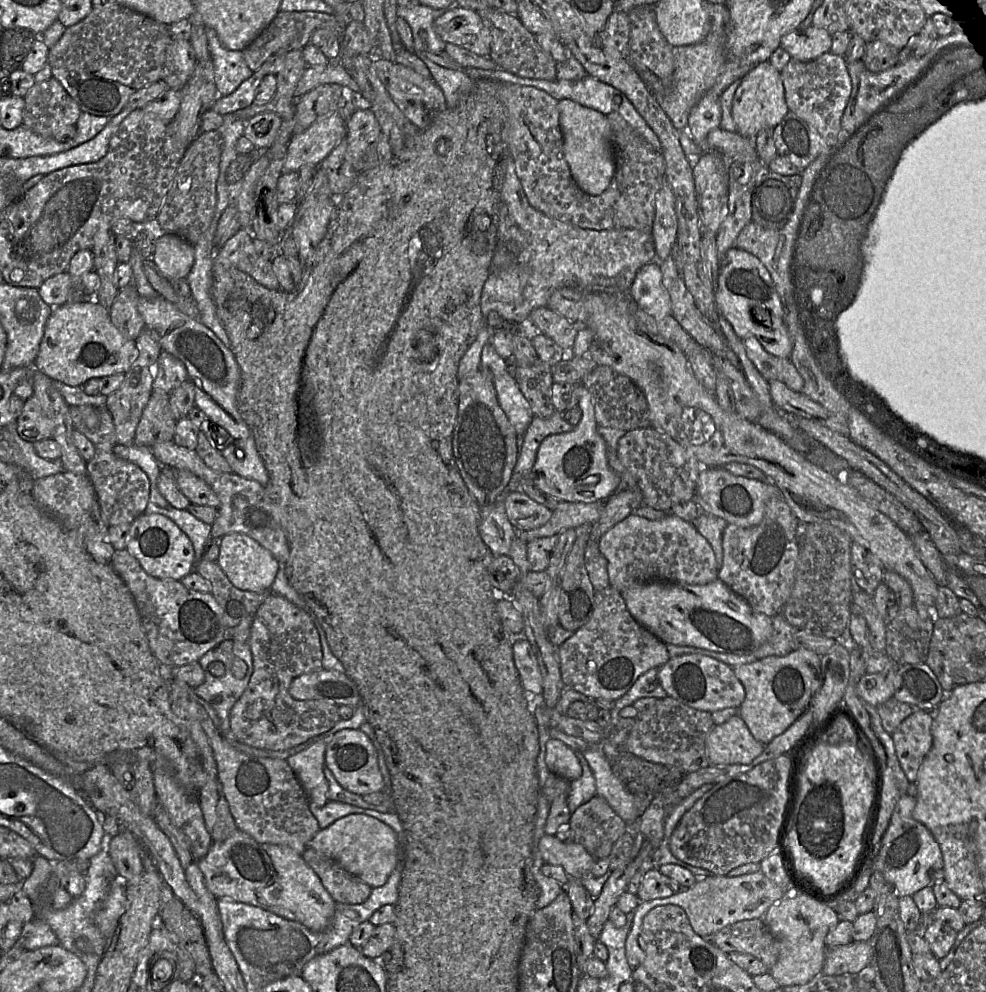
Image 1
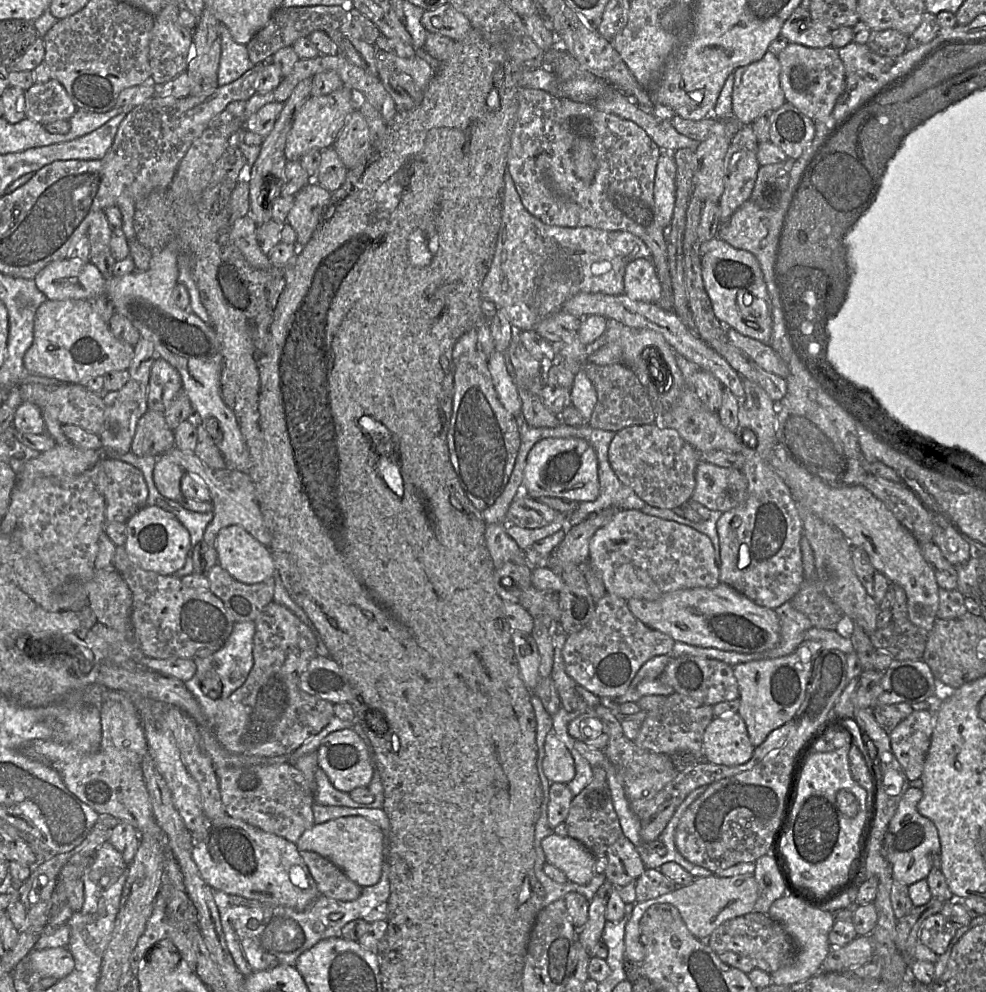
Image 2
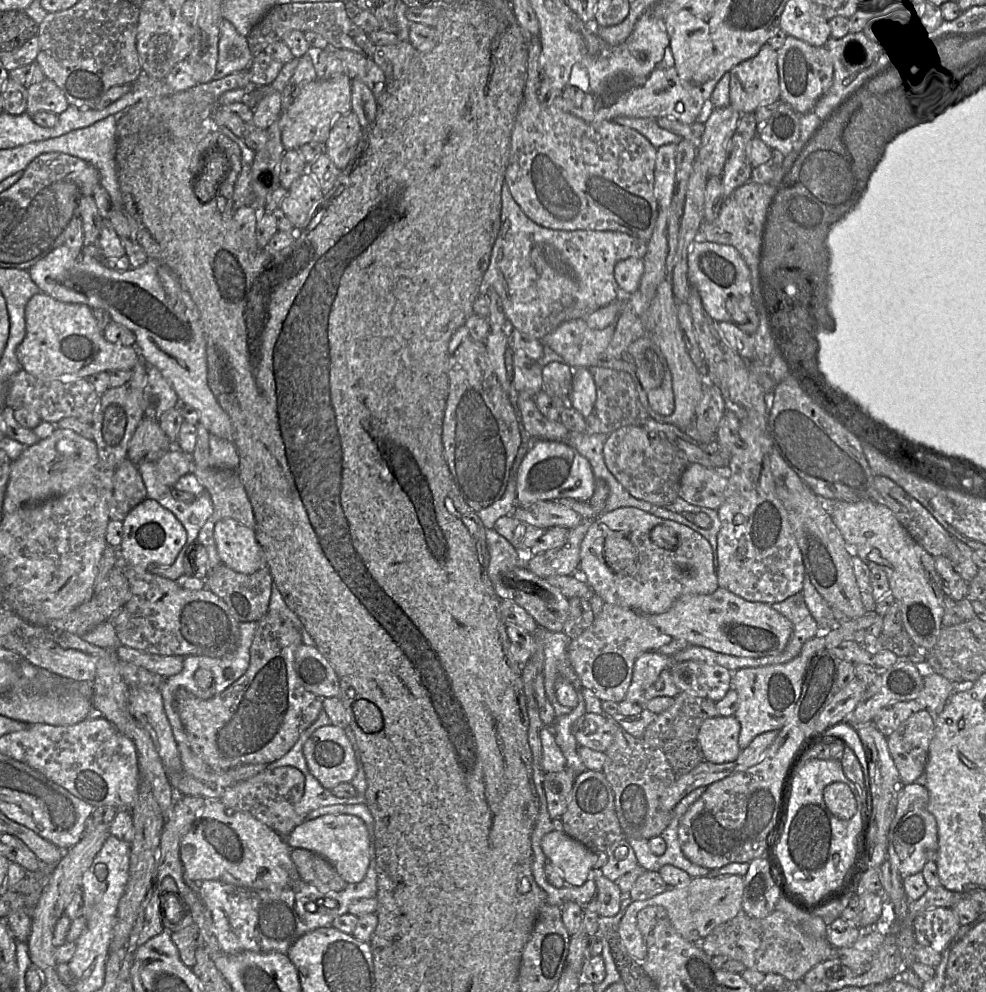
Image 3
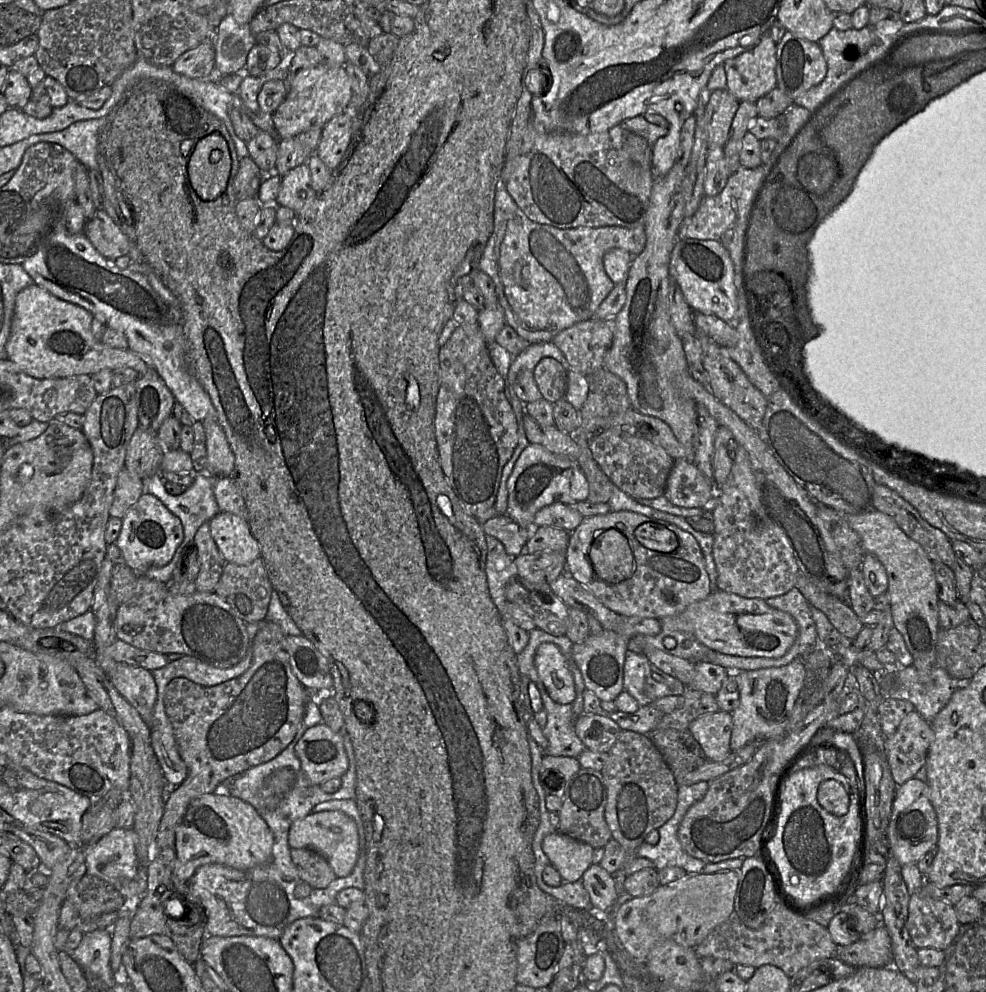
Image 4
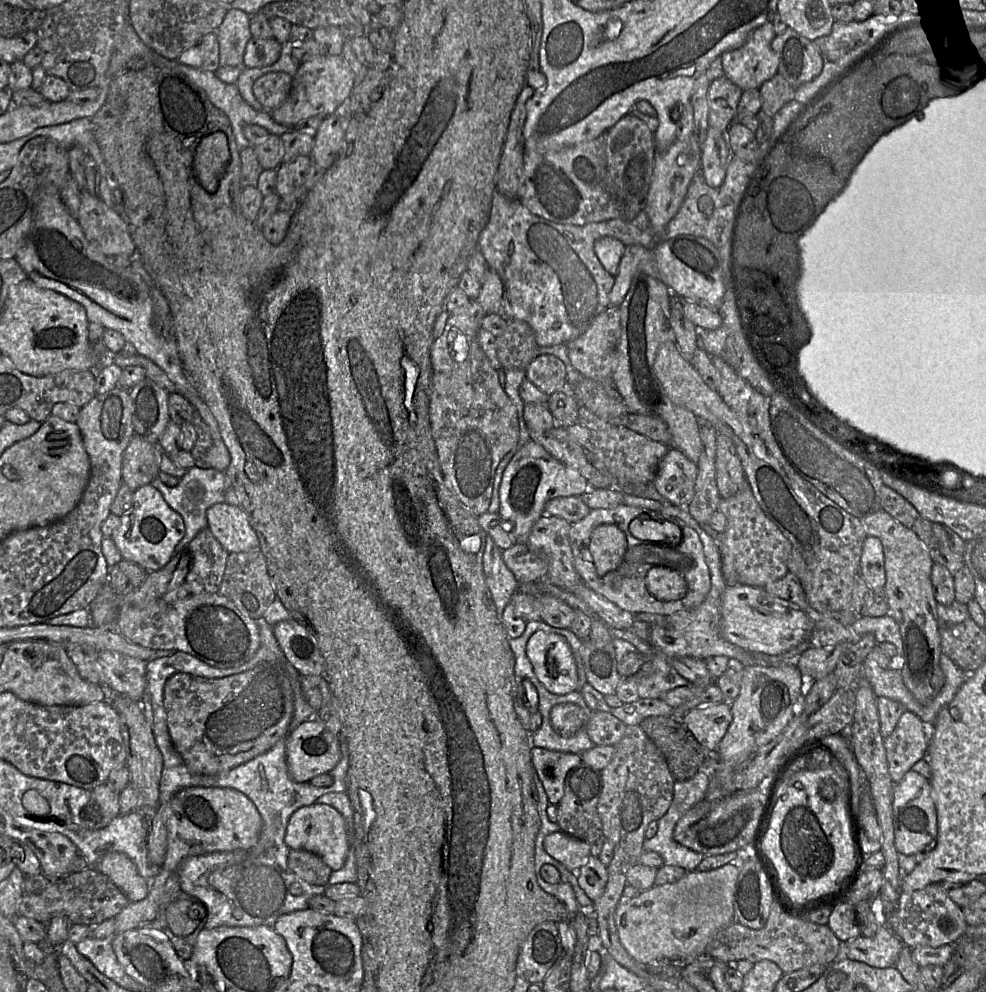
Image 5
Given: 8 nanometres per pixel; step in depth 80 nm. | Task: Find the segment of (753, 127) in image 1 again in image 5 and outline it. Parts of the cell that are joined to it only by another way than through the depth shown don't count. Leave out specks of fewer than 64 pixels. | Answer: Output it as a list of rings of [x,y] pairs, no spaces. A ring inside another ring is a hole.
[[[768,21],[752,31],[742,46],[722,53],[724,76],[742,91],[760,89],[777,74],[779,59],[772,48],[775,36]]]

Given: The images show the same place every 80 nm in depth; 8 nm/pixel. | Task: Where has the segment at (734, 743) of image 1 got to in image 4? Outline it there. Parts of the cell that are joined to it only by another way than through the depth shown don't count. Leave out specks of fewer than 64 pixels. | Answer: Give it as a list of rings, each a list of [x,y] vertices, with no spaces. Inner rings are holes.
[[[719,710],[692,721],[688,731],[697,740],[707,759],[719,761],[731,752],[732,727],[731,713]]]

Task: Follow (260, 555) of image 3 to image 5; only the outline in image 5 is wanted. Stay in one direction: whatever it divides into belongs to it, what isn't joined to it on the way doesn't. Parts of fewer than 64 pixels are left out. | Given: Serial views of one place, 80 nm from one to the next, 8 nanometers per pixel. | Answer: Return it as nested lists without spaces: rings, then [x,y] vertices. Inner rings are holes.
[[[217,503],[207,510],[206,517],[208,529],[228,554],[259,548],[257,535],[241,507]]]

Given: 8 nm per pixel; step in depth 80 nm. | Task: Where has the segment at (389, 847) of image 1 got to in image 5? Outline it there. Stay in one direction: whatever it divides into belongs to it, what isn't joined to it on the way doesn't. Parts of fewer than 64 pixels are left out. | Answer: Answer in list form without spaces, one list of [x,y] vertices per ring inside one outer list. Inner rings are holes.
[[[314,803],[296,810],[289,819],[284,841],[290,849],[319,855],[332,871],[343,867],[349,851],[344,818],[335,808],[323,803]]]

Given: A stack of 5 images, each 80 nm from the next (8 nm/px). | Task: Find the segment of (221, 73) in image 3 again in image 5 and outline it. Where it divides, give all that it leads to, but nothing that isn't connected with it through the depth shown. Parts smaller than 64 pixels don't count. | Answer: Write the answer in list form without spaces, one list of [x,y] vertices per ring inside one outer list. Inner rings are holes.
[[[228,8],[216,34],[219,43],[219,66],[245,67],[245,49],[252,37],[250,15],[241,9]]]

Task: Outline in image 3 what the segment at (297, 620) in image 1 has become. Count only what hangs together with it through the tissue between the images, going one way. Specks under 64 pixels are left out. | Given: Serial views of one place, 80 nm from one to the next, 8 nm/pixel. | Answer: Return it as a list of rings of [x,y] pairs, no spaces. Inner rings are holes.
[[[269,612],[258,621],[250,648],[247,671],[224,691],[209,699],[201,699],[179,688],[175,707],[193,753],[214,770],[226,770],[244,764],[269,764],[284,756],[323,710],[323,699],[308,691],[295,671],[295,652],[303,644],[300,632],[287,619]]]

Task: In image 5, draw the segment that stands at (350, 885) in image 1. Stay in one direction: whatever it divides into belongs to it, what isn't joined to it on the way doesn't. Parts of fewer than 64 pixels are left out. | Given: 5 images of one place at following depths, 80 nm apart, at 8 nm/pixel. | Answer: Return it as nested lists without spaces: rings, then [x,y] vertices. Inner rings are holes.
[[[290,849],[288,866],[299,878],[313,885],[326,885],[332,873],[319,855],[305,850]]]

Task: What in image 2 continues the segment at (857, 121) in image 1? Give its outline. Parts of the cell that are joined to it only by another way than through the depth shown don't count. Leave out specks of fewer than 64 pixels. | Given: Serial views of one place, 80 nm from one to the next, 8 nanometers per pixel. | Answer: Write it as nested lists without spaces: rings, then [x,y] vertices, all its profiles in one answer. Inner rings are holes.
[[[853,41],[837,49],[845,69],[845,89],[835,104],[831,119],[835,120],[836,125],[843,123],[878,93],[905,76],[931,49],[932,41],[912,50],[906,50],[903,54],[894,57],[881,56],[873,52],[867,44]]]

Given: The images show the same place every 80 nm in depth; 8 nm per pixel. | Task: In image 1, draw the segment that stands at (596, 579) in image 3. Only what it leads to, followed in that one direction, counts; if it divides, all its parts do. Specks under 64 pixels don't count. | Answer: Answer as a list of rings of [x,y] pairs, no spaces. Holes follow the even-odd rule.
[[[632,513],[608,529],[598,540],[607,561],[609,585],[622,591],[646,582],[708,584],[718,578],[714,551],[690,521],[674,514],[648,519]]]

